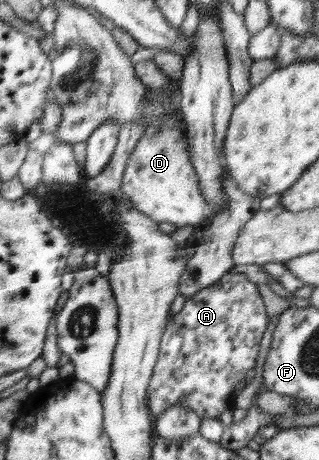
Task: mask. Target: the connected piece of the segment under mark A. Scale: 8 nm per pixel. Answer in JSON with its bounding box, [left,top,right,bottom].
[147,273,267,420]

